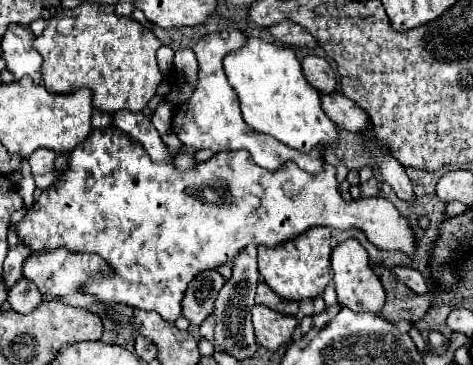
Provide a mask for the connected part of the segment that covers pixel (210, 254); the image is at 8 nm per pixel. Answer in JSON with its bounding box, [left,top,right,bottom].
[17,128,415,322]

